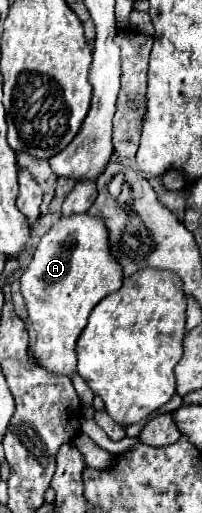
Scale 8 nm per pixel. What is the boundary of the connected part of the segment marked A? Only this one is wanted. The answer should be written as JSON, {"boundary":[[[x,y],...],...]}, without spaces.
{"boundary":[[[72,214],[60,218],[42,238],[32,262],[20,276],[20,292],[28,310],[30,350],[38,366],[58,376],[76,374],[76,340],[86,328],[88,314],[108,294],[122,286],[120,264],[108,248],[108,230],[100,218]]]}

